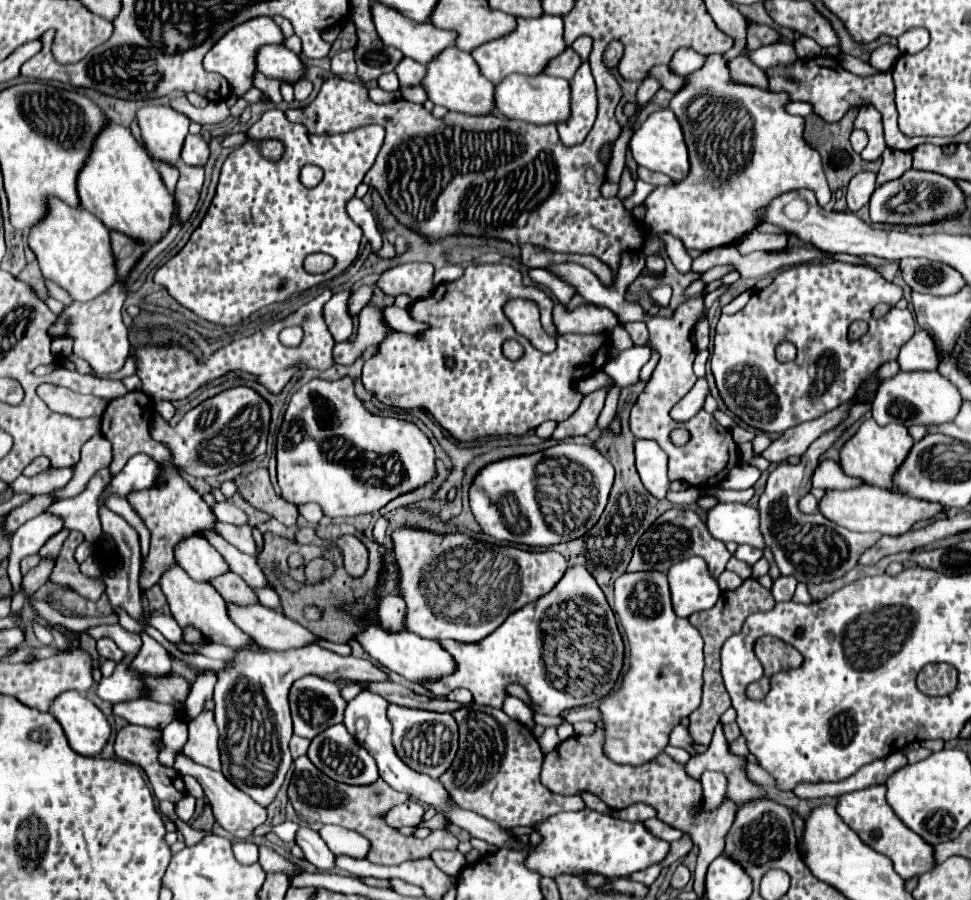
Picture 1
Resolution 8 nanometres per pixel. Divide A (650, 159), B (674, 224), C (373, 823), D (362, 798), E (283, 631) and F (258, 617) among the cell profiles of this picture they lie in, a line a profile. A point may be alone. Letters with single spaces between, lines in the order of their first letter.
A
B
C D
E F

